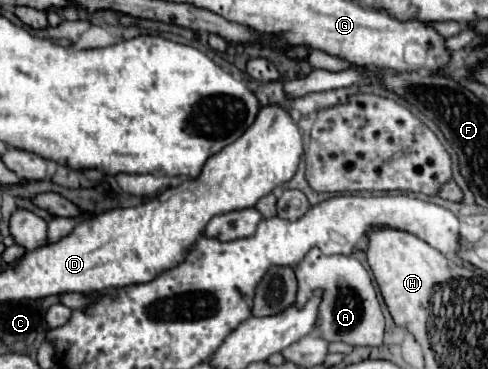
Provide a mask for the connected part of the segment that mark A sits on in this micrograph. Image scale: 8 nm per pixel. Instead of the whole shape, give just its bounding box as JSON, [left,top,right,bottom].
[296,248,384,346]

